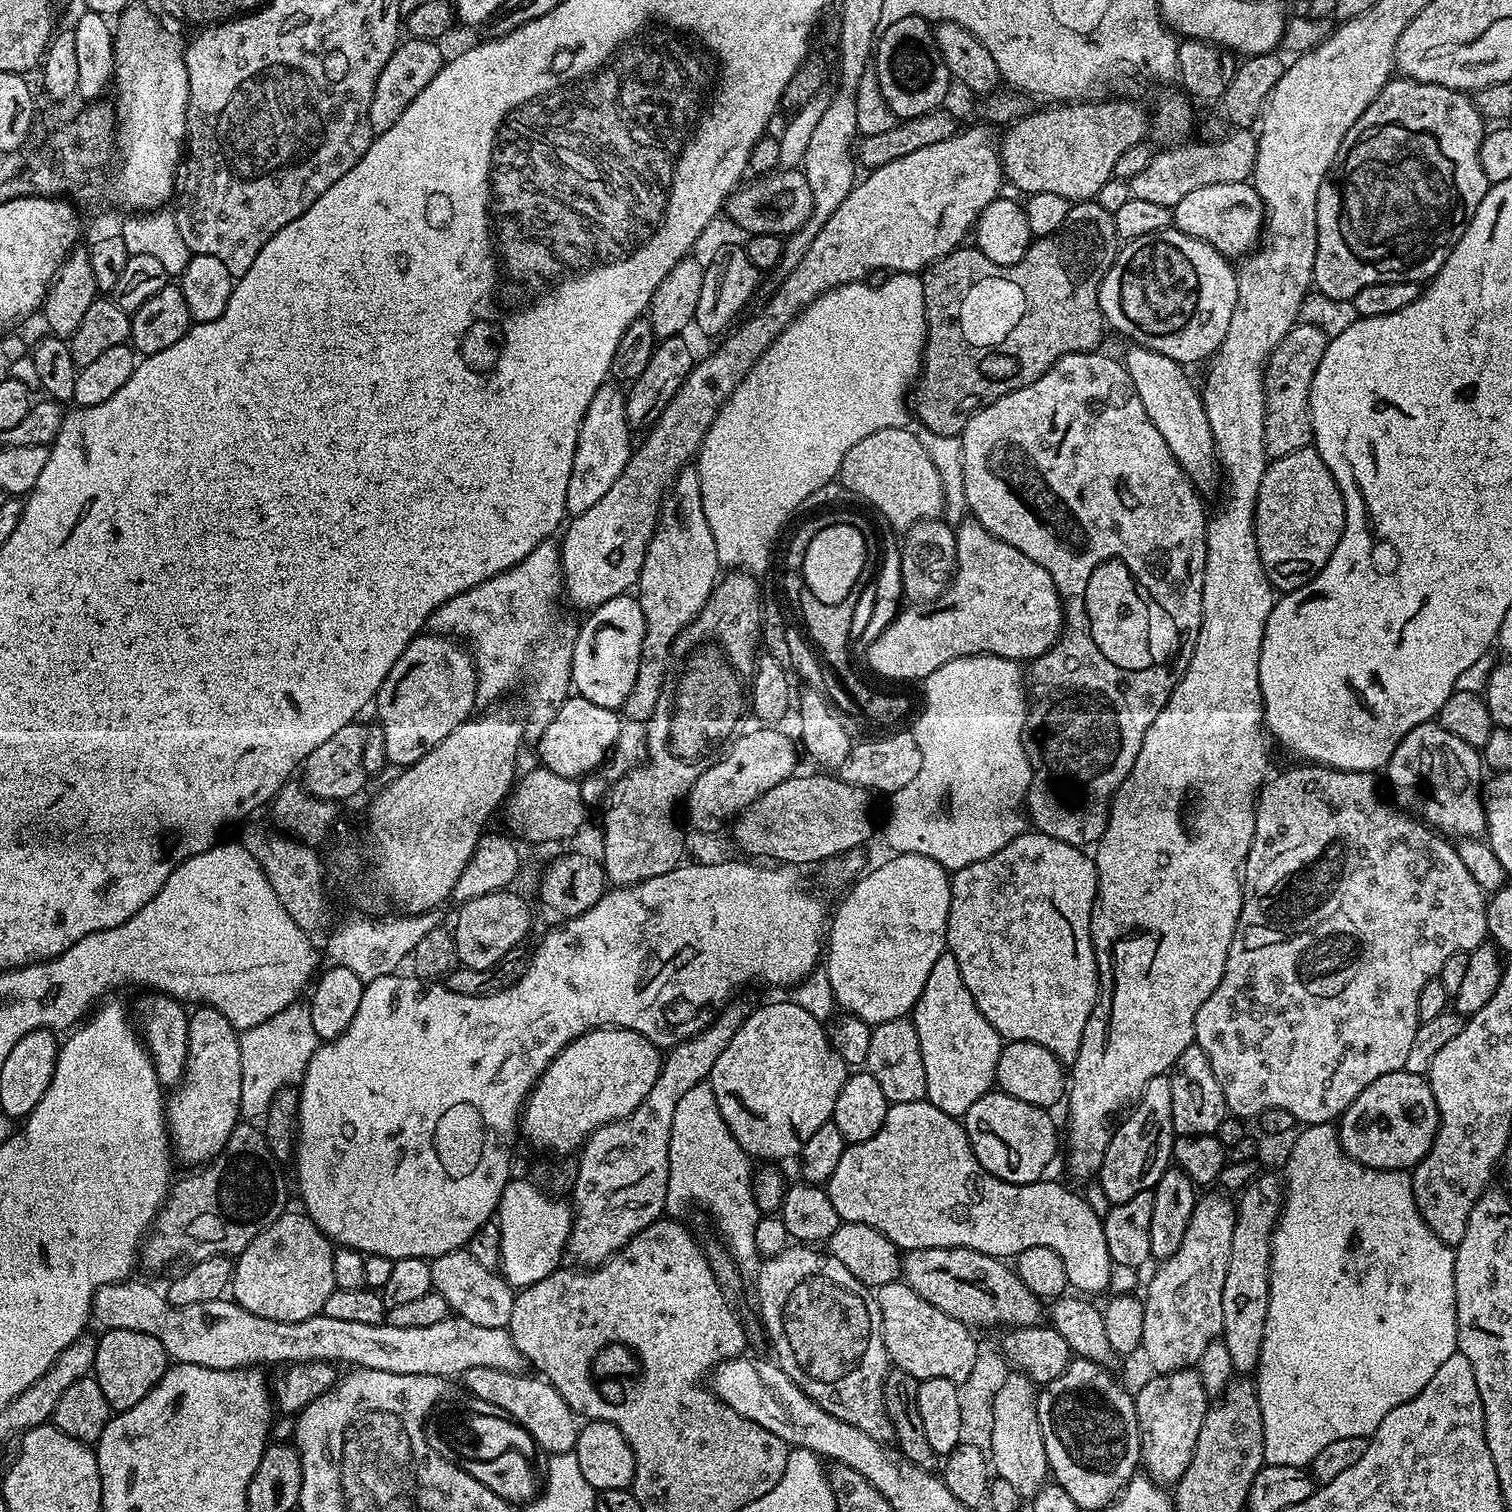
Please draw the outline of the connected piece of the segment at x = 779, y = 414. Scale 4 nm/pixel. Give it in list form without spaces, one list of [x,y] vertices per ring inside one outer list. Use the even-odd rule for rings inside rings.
[[[910,272],[892,274],[885,280],[888,281],[878,285],[877,288],[871,288],[868,282],[843,284],[818,297],[799,316],[791,320],[784,328],[784,332],[764,351],[762,358],[749,370],[746,378],[742,378],[740,385],[733,390],[731,398],[717,412],[704,443],[700,445],[698,471],[702,486],[702,510],[706,514],[706,522],[710,522],[710,534],[714,534],[716,553],[725,569],[731,570],[735,564],[747,565],[748,568],[763,568],[764,561],[767,560],[769,541],[772,540],[777,525],[784,520],[789,509],[793,508],[801,497],[806,496],[808,492],[816,488],[817,484],[822,484],[832,472],[835,472],[836,465],[841,457],[846,457],[847,451],[851,449],[851,444],[856,443],[860,437],[867,436],[868,432],[902,428],[909,423],[907,420],[908,416],[910,420],[910,404],[909,401],[908,404],[904,401],[904,395],[907,392],[909,395],[910,389],[919,377],[920,365],[924,363],[924,340],[928,336],[924,282],[919,275]],[[892,322],[898,322],[896,324],[898,328],[894,328],[896,330],[894,334],[902,334],[902,340],[900,340],[902,348],[898,348],[902,352],[896,352],[898,358],[902,358],[900,362],[892,362]]]

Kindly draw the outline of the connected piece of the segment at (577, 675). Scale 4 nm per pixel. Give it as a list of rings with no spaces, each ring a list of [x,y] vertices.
[[[625,594],[602,602],[602,606],[587,613],[584,625],[579,625],[572,651],[572,688],[594,706],[623,709],[634,690],[638,664],[642,654],[642,638],[646,622],[642,606],[635,595]]]

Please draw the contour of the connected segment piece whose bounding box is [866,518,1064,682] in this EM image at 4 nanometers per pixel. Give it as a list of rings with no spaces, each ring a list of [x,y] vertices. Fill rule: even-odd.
[[[968,518],[956,528],[956,574],[952,577],[948,589],[937,600],[931,601],[927,606],[908,606],[901,610],[893,618],[893,621],[886,626],[885,632],[879,634],[873,644],[867,645],[866,652],[868,652],[869,666],[878,675],[885,676],[888,680],[916,680],[916,682],[922,682],[927,676],[934,674],[934,670],[938,670],[938,666],[946,666],[946,662],[954,662],[963,656],[1001,656],[1007,660],[1017,662],[1037,660],[1039,656],[1046,654],[1056,645],[1056,641],[1059,640],[1060,633],[1063,631],[1064,605],[1060,602],[1060,595],[1056,589],[1054,578],[1050,578],[1050,574],[1046,574],[1046,570],[1042,566],[1038,566],[1038,562],[1026,558],[1026,554],[1022,554],[1022,550],[1002,542],[994,534],[987,532],[975,518]]]

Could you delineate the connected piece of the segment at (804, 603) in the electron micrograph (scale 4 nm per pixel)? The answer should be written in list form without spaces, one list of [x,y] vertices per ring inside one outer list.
[[[803,587],[801,590],[801,610],[800,620],[802,621],[803,631],[806,633],[807,639],[814,645],[815,651],[822,657],[823,663],[828,663],[828,668],[836,675],[836,679],[843,685],[845,691],[852,698],[855,707],[865,712],[870,719],[876,724],[896,724],[908,712],[908,700],[904,696],[883,696],[880,692],[875,692],[872,688],[867,688],[858,677],[852,673],[852,660],[848,657],[848,644],[853,643],[853,638],[850,634],[850,622],[854,615],[855,606],[852,605],[852,600],[858,602],[859,596],[847,596],[842,598],[842,602],[837,604],[823,604],[818,602],[818,598],[814,598],[810,594],[808,588]]]

